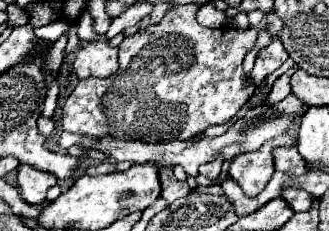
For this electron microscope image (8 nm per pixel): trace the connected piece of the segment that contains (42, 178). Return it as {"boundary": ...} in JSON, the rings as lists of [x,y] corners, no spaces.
{"boundary":[[[20,165],[18,167],[18,187],[20,187],[20,195],[30,205],[42,205],[46,201],[48,189],[54,187],[56,181],[58,179],[52,177],[52,173],[38,171],[38,169],[30,167],[30,165]]]}

